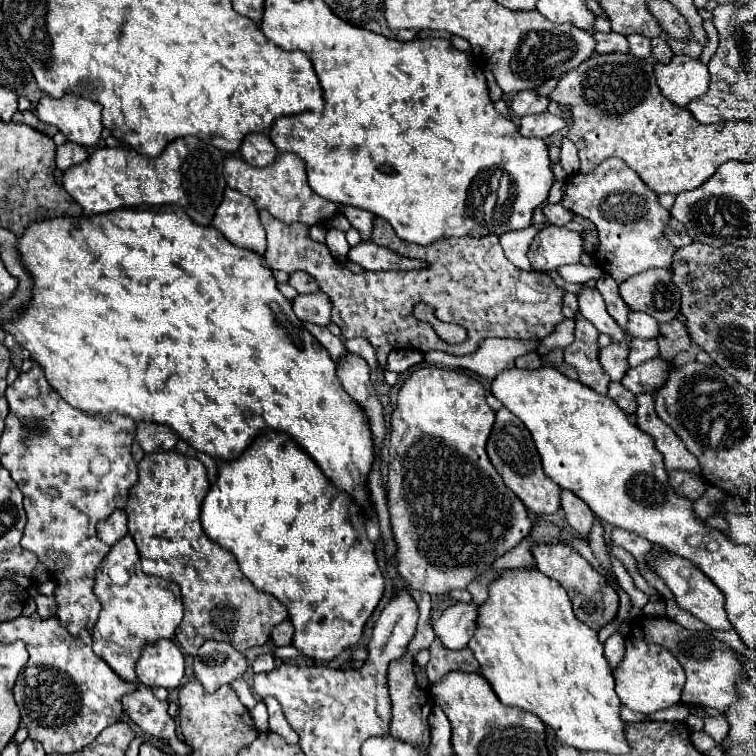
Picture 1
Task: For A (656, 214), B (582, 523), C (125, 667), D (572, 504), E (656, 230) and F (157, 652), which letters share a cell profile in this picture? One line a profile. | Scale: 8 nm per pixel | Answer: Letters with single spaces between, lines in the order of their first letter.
A E
B D
C
F

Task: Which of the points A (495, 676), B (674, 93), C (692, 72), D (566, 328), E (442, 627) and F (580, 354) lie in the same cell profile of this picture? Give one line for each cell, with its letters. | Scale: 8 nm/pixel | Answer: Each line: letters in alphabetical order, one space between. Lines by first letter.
A
B C
D
E
F

